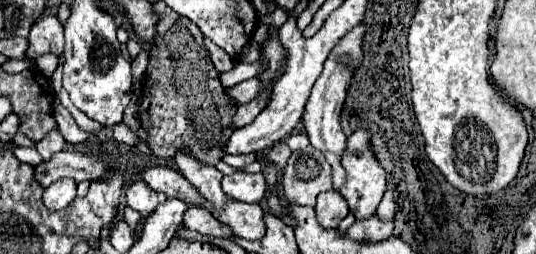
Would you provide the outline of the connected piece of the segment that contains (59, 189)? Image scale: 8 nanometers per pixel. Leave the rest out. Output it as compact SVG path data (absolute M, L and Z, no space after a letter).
M62 178L50 184L44 190L44 204L48 210L62 210L76 198L76 182L74 178Z

